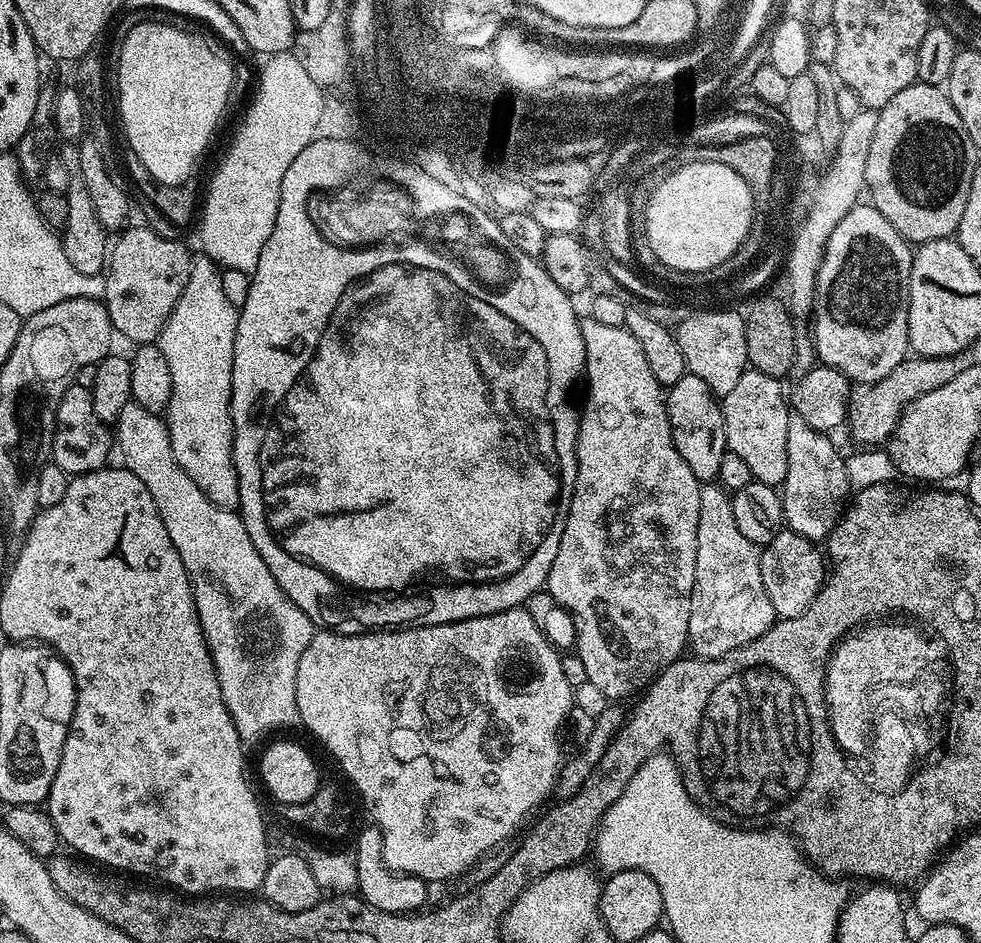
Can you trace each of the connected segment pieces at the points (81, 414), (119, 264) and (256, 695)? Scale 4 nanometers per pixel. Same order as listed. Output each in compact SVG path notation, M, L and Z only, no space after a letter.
M72 384L66 394L62 394L56 411L56 429L52 435L51 463L58 465L69 477L80 476L84 472L97 472L105 467L109 463L108 451L114 448L109 425L100 420L98 414L94 414L92 389L85 385L83 388L82 384Z
M131 226L125 227L123 231L119 233L114 240L114 243L110 248L110 255L106 261L106 275L104 276L104 281L106 282L106 290L103 294L104 305L108 308L108 313L110 314L110 322L112 323L113 329L117 333L120 332L128 340L133 340L133 345L139 346L141 344L150 344L159 341L160 331L166 326L166 322L170 318L170 314L174 310L174 306L178 302L178 298L182 298L182 290L186 290L186 282L190 278L190 266L192 265L193 253L188 252L188 248L180 240L171 240L168 236L163 236L160 232L155 232L152 228L131 228Z
M135 402L126 405L114 422L114 436L118 441L118 452L120 448L124 455L123 467L142 478L142 486L150 490L150 498L154 498L154 506L158 506L158 514L162 514L166 534L170 534L174 550L178 550L182 558L182 566L186 566L192 583L196 613L216 667L218 686L222 690L226 710L230 710L230 718L234 718L234 726L241 741L260 740L275 728L284 728L292 723L295 725L300 719L296 701L298 658L302 658L302 650L310 646L318 631L317 625L305 612L298 610L282 586L274 582L270 566L262 562L262 554L254 550L254 542L250 542L250 534L246 534L246 526L239 511L210 502L194 478L190 478L190 474L178 466L170 446L168 425L157 413Z

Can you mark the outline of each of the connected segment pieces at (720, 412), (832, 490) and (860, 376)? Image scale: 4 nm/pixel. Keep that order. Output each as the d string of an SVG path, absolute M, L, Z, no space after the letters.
M686 374L682 378L678 378L678 382L674 382L672 388L667 389L666 403L674 446L678 450L678 454L682 454L682 462L686 462L686 466L690 466L690 470L694 470L697 480L701 482L715 481L718 466L722 466L722 458L728 451L726 434L724 433L724 410L721 401L712 393L710 386L706 386L706 382L702 382L702 378Z
M789 415L786 430L786 478L782 485L784 523L787 531L797 532L813 542L827 541L850 500L845 457L836 453L833 437L806 426L802 418Z
M870 202L855 204L838 222L830 242L826 242L824 257L816 279L816 301L812 303L812 332L810 339L814 356L820 364L830 366L849 382L869 386L890 374L909 355L908 342L908 287L913 249L886 218Z

